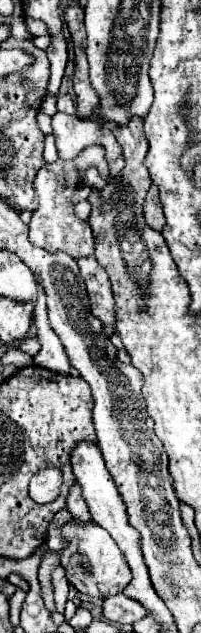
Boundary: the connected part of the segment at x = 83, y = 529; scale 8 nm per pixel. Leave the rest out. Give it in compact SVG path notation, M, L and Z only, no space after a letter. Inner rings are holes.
M70 519L62 525L62 539L66 541L66 547L62 549L62 567L70 585L80 593L90 597L108 597L120 593L130 583L132 575L122 551L116 547L114 539L110 539L110 533L106 533L98 523Z

